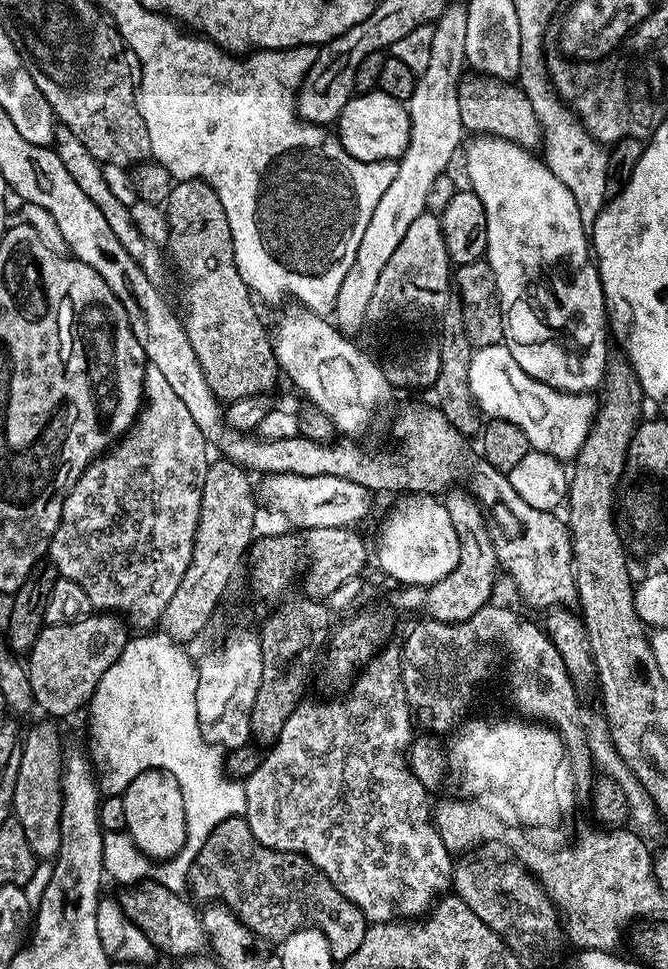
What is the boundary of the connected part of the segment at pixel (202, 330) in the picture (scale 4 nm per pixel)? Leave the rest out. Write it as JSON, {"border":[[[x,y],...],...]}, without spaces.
{"border":[[[181,180],[173,183],[162,207],[169,226],[166,248],[170,253],[171,263],[180,267],[180,280],[188,291],[184,296],[184,312],[182,311],[184,330],[189,336],[190,345],[204,359],[205,378],[210,389],[221,402],[235,402],[247,396],[271,393],[276,384],[278,369],[270,332],[256,321],[249,288],[236,272],[232,261],[232,235],[224,221],[224,212],[216,203],[215,195],[199,180]]]}

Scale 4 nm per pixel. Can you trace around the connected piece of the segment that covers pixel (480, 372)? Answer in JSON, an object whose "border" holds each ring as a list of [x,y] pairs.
{"border":[[[504,342],[473,351],[470,362],[470,388],[477,408],[485,417],[514,422],[514,426],[518,426],[518,430],[526,434],[529,445],[535,451],[554,456],[562,462],[571,461],[588,443],[588,435],[592,425],[596,423],[597,397],[595,395],[579,396],[576,392],[559,392],[556,389],[559,387],[537,378],[531,371],[528,373],[519,362],[521,363],[517,353]]]}

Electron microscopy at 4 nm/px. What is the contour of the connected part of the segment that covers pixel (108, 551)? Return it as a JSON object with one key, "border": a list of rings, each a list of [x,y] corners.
{"border":[[[147,363],[145,366],[143,404],[140,407],[140,413],[134,425],[111,451],[100,456],[99,459],[93,460],[78,478],[76,485],[69,490],[69,494],[62,506],[60,525],[58,530],[52,535],[52,540],[48,545],[47,557],[49,563],[52,563],[59,570],[60,577],[70,579],[84,588],[84,592],[88,594],[93,609],[100,612],[124,614],[129,620],[127,620],[127,623],[130,626],[132,624],[140,632],[153,629],[150,627],[156,626],[159,623],[166,606],[170,602],[170,598],[178,590],[178,586],[181,584],[181,580],[189,568],[190,558],[193,557],[196,527],[201,516],[202,494],[205,490],[205,483],[208,481],[208,474],[212,469],[212,462],[208,460],[208,452],[210,453],[210,445],[205,440],[198,426],[194,424],[190,412],[182,404],[182,399],[174,394],[173,387],[166,382],[165,377],[161,375],[161,371],[157,369],[156,365]]]}

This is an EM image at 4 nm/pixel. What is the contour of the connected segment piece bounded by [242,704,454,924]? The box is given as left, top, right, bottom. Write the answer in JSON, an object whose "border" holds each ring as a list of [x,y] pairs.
{"border":[[[299,705],[286,718],[280,737],[272,747],[267,749],[258,770],[254,770],[254,774],[250,774],[250,778],[243,781],[244,809],[242,812],[250,830],[254,830],[254,838],[258,838],[262,846],[270,846],[279,852],[298,852],[305,856],[314,867],[326,874],[326,878],[334,882],[334,886],[345,898],[354,902],[358,910],[362,910],[362,914],[372,924],[408,922],[413,918],[423,917],[433,907],[437,897],[449,891],[454,880],[454,856],[453,853],[448,852],[442,838],[436,833],[430,801],[428,802],[429,789],[424,788],[415,776],[406,771],[406,768],[392,768],[392,752],[324,752],[324,728],[320,728],[320,724],[324,724],[323,716],[310,714],[305,705]]]}

